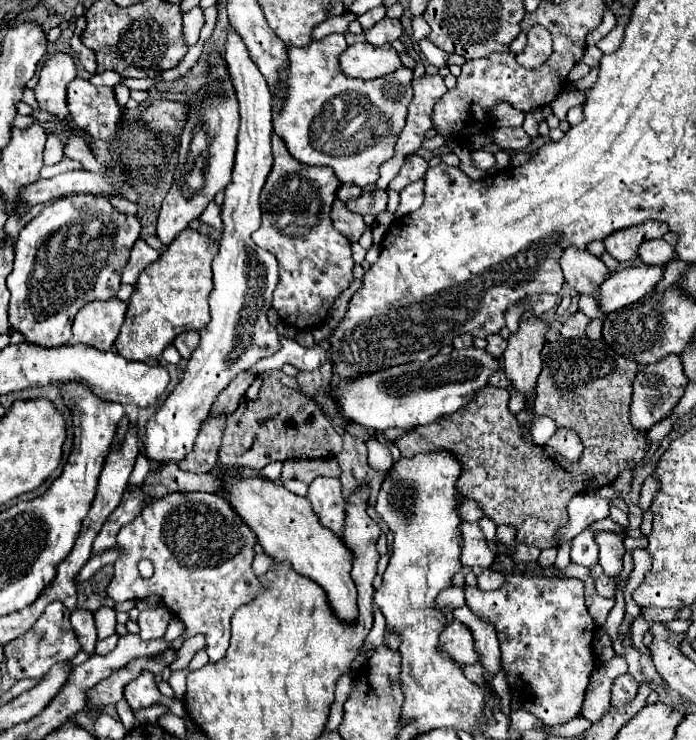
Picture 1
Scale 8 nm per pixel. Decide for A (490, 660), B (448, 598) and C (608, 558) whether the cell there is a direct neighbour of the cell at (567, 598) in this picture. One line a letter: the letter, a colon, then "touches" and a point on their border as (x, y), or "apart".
A: touches (494, 628)
B: touches (464, 595)
C: apart

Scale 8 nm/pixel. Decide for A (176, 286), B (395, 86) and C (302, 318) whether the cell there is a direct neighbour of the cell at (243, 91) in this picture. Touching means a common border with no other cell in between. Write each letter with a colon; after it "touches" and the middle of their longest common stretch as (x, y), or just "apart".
A: touches (211, 290)
B: touches (271, 113)
C: touches (261, 220)

